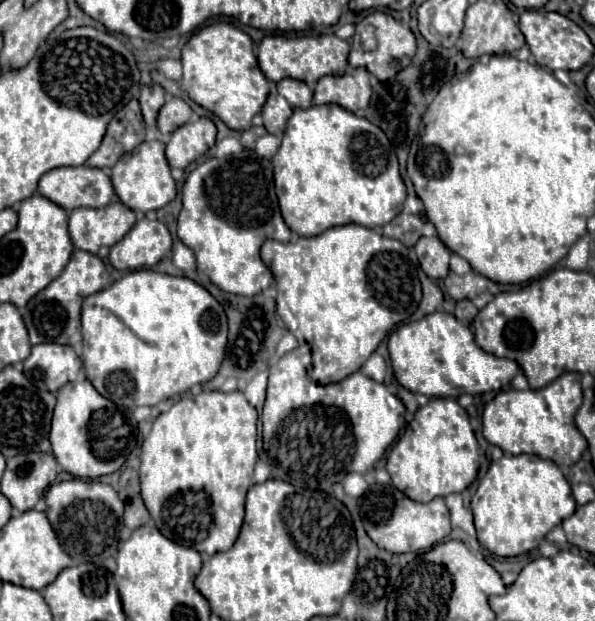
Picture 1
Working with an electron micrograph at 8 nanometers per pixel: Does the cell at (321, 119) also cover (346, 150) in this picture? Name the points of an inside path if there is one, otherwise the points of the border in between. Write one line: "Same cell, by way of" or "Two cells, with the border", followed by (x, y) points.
Same cell, by way of (336, 137)

